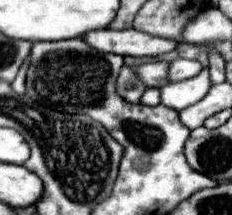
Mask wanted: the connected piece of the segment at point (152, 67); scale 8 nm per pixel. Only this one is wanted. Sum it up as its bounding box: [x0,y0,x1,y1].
[135,61,167,89]

